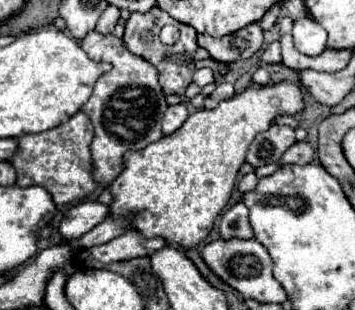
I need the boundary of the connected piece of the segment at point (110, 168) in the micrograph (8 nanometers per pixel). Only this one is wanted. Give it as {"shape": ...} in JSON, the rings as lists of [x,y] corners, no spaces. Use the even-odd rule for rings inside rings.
{"shape":[[[89,31],[87,37],[81,41],[81,47],[91,59],[109,61],[113,65],[109,73],[103,73],[97,79],[91,99],[81,107],[95,127],[95,139],[91,145],[95,177],[101,185],[107,187],[125,169],[123,157],[127,151],[139,151],[163,137],[161,121],[167,109],[167,101],[159,85],[159,71],[147,59],[133,55],[125,47],[123,39],[111,33],[103,35],[97,31]]]}

